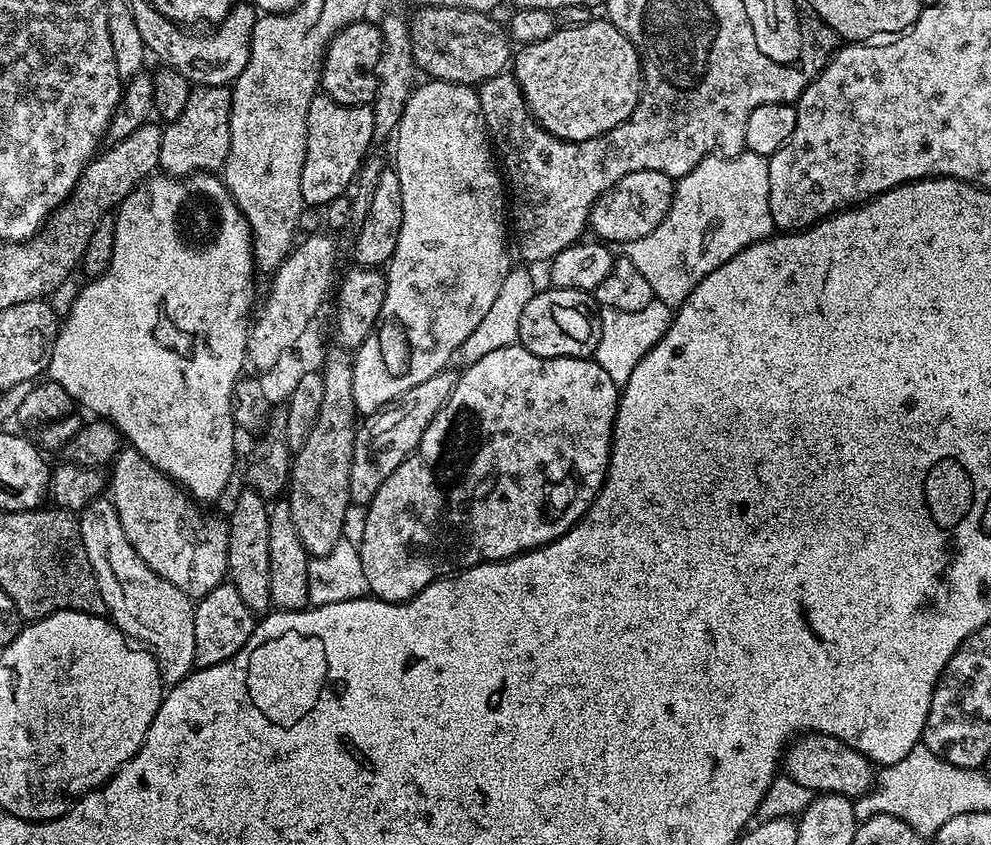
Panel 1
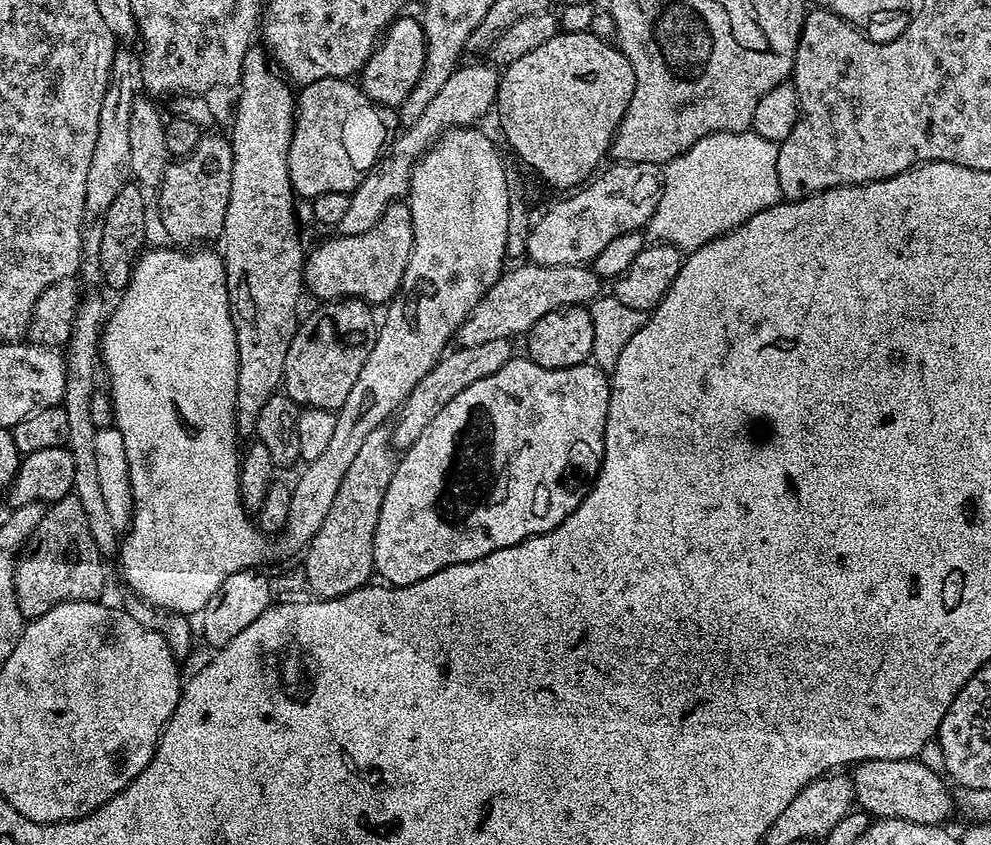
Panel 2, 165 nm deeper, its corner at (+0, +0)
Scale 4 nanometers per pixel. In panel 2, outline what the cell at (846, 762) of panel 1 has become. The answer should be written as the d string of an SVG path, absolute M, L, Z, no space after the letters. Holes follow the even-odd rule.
M919 758L861 760L855 765L851 778L859 807L867 812L869 817L886 820L898 818L913 820L919 824L943 825L944 819L952 812L952 796L948 793L949 781L937 769L926 766Z

